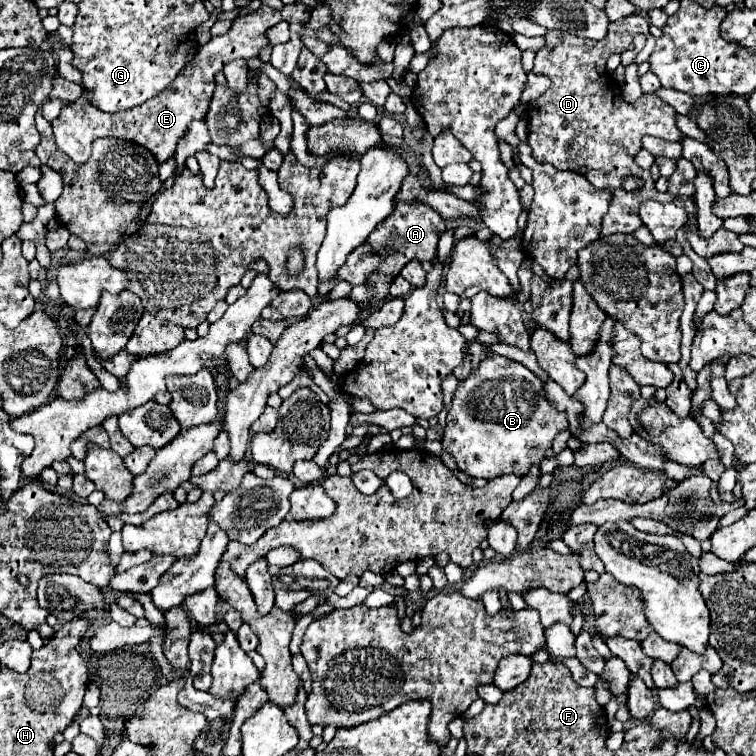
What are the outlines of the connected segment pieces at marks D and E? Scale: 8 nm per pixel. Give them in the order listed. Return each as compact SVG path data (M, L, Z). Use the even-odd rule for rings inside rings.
M627 15L611 23L607 37L601 41L573 37L557 29L547 31L547 45L537 51L533 73L547 75L551 87L527 105L527 141L533 149L533 159L551 163L555 169L583 173L596 189L611 193L609 211L603 215L601 223L603 237L613 233L633 233L640 228L643 223L637 211L643 201L655 199L659 203L669 203L675 199L669 193L659 193L649 171L633 161L633 155L641 149L643 135L655 135L671 142L678 142L684 136L675 125L675 109L663 103L657 95L645 95L635 103L625 103L621 99L619 83L605 73L609 55L629 49L635 33L649 35L649 23L641 15ZM629 175L641 177L643 187L637 191L625 191L623 181Z
M303 3L283 5L281 9L261 7L245 17L237 17L233 21L233 27L225 35L211 37L209 43L199 47L193 61L189 61L181 69L181 73L165 89L165 93L159 93L157 97L153 97L153 101L145 101L145 105L141 105L137 109L125 109L121 113L105 113L91 103L93 91L83 91L83 97L77 99L73 105L63 107L61 115L51 123L57 147L63 153L67 153L77 165L83 165L91 157L91 145L95 139L119 137L119 139L133 141L133 143L145 147L149 153L153 153L153 157L157 159L159 165L165 163L167 159L171 159L175 155L175 147L177 147L179 139L187 133L189 125L193 121L205 119L205 115L209 111L211 95L215 89L215 75L223 69L223 65L229 61L235 61L235 59L249 61L249 59L259 57L261 49L269 45L265 31L269 27L277 25L279 21L285 19L289 23L301 23L301 21L309 21L309 17L311 17L311 11Z

